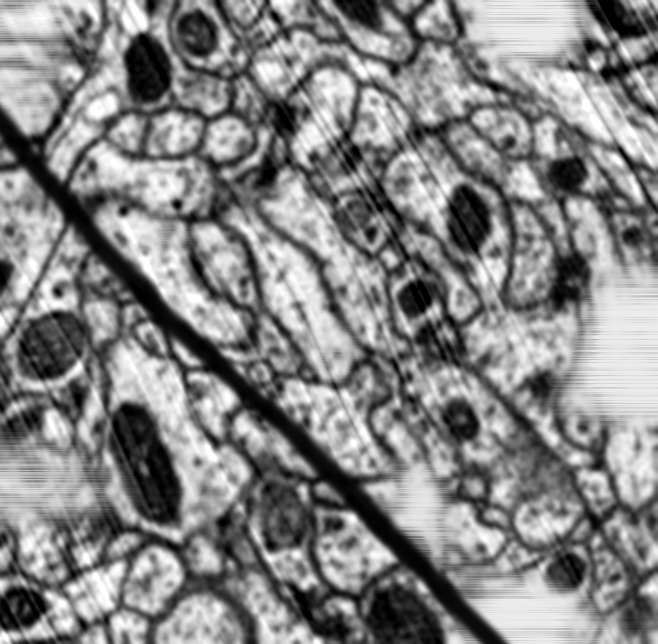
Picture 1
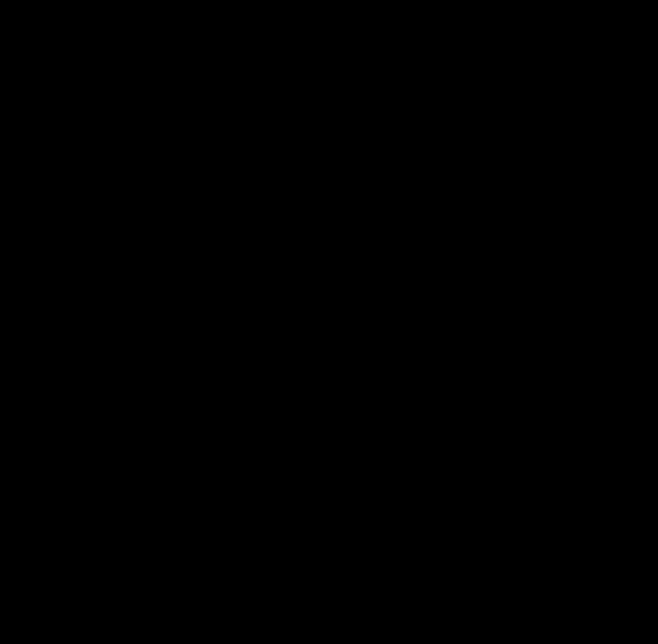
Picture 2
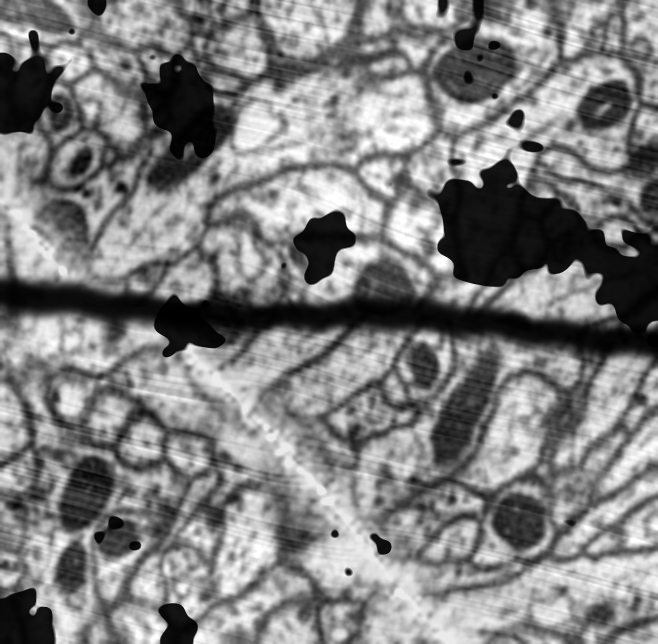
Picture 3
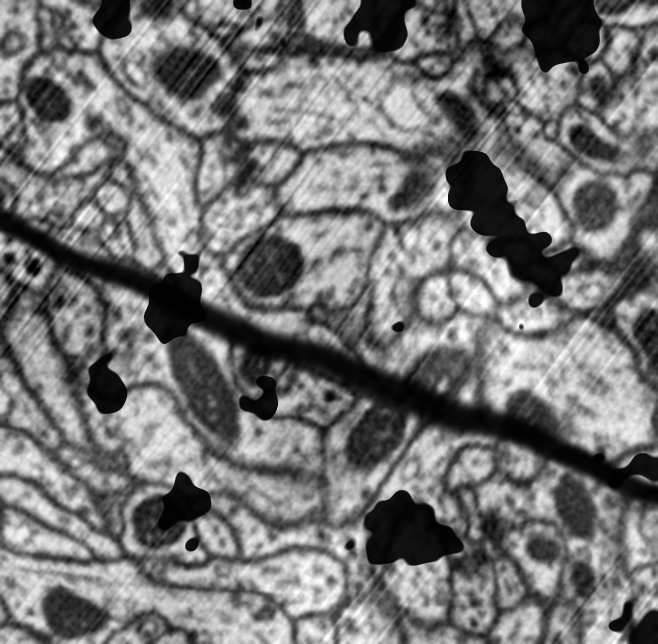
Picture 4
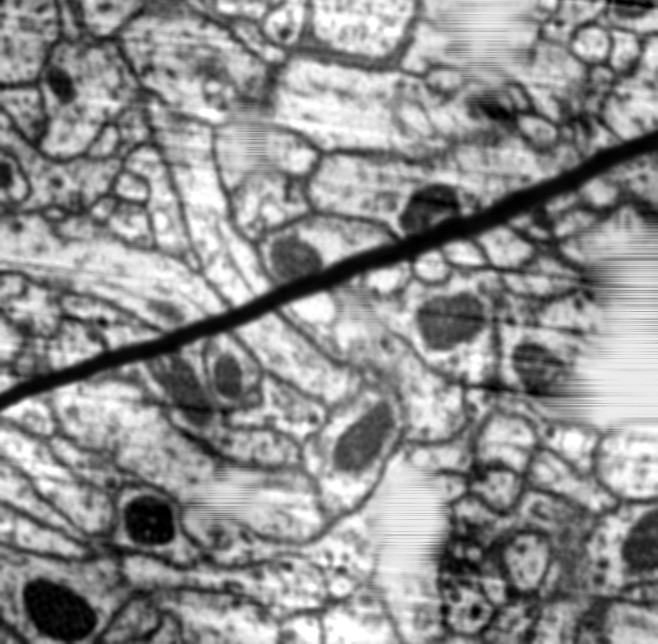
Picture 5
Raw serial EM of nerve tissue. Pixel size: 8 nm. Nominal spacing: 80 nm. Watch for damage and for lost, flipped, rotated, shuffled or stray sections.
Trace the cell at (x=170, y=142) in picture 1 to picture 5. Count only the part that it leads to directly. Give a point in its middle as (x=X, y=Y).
(x=499, y=489)

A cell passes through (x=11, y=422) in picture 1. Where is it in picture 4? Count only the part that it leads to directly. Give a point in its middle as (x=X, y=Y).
(x=596, y=86)

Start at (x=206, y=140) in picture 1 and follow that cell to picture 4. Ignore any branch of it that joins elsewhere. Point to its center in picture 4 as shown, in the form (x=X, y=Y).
(x=471, y=467)

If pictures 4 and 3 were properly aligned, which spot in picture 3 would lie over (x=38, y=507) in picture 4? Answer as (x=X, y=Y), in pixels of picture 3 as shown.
(x=635, y=498)

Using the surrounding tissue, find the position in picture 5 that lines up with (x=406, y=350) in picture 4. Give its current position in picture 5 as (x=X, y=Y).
(x=410, y=299)

